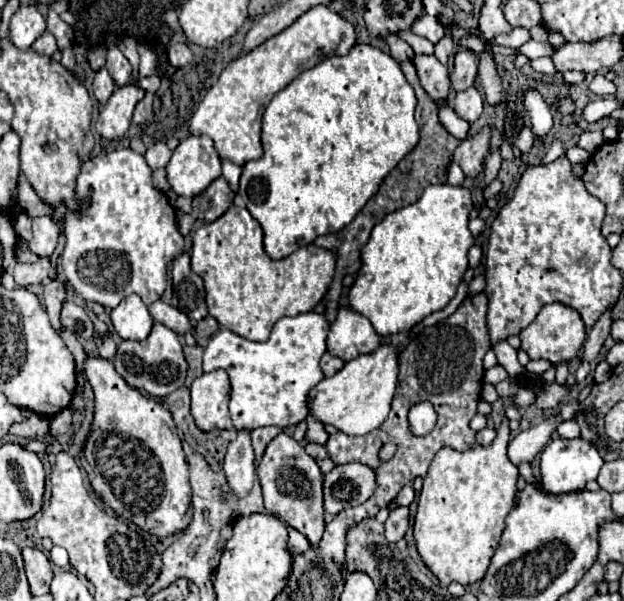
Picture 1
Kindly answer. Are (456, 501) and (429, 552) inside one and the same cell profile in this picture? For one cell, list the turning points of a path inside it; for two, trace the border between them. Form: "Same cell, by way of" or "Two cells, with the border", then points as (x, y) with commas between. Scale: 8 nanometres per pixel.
Same cell, by way of (428, 523)

